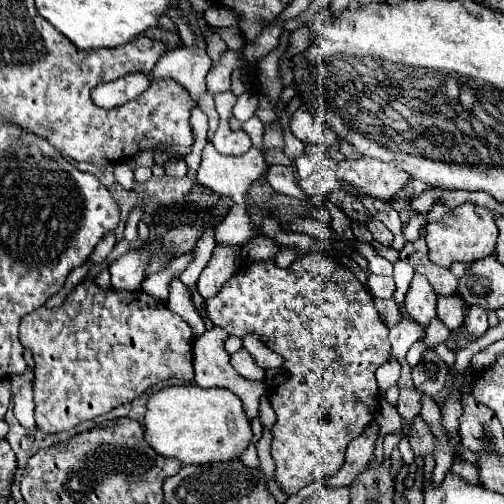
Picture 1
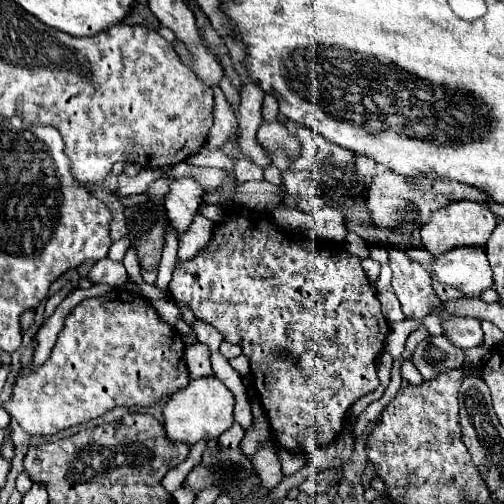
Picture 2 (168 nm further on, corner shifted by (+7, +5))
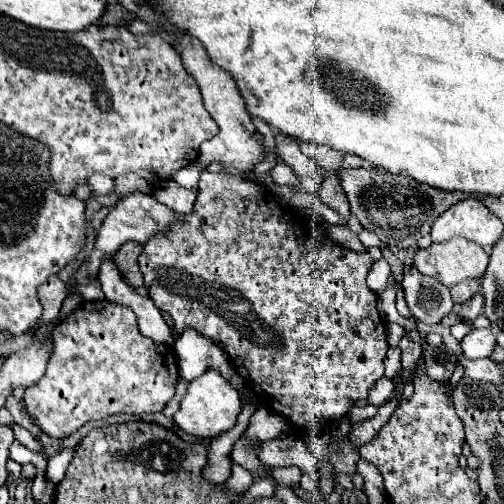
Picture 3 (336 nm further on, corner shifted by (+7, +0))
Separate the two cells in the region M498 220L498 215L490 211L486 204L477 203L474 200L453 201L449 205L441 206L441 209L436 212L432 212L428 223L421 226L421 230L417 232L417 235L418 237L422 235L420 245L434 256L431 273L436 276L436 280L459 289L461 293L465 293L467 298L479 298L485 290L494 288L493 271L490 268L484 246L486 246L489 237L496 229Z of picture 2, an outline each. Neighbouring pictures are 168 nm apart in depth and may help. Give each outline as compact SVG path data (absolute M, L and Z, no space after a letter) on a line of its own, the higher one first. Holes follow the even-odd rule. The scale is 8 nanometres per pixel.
M474 200L453 201L449 205L441 206L441 209L436 212L432 212L428 223L421 226L417 235L418 237L422 235L420 245L426 248L431 255L436 256L457 246L486 246L489 237L498 225L498 220L498 215L490 211L486 204L477 203Z
M462 245L439 253L433 257L431 269L438 282L459 289L467 298L479 298L485 290L494 288L484 247Z

